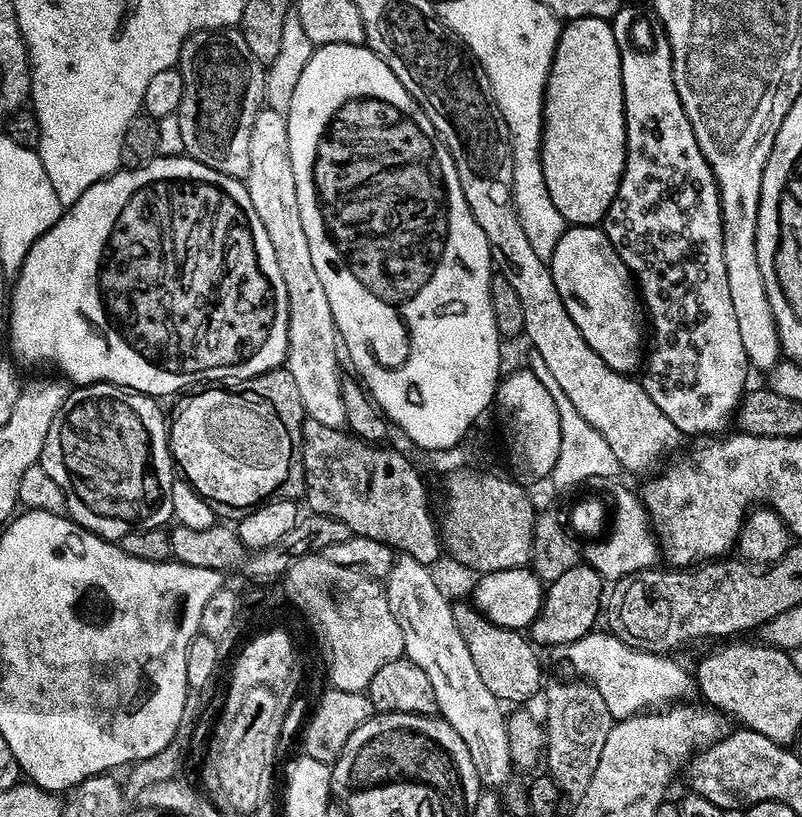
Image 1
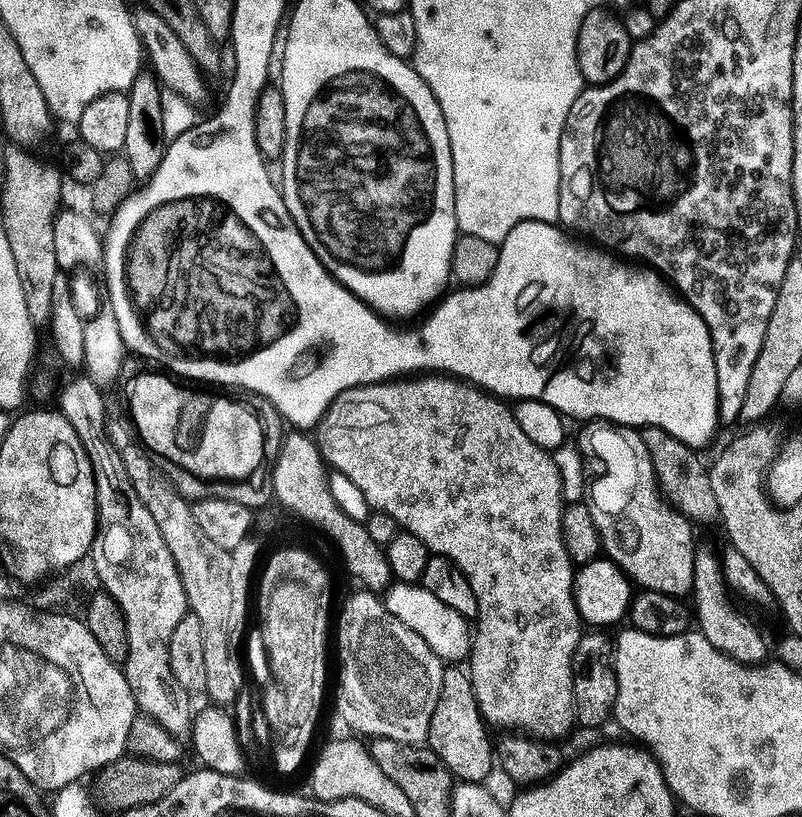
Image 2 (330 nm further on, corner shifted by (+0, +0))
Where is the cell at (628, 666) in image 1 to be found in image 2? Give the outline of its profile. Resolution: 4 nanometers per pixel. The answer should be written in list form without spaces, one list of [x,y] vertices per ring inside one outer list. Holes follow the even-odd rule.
[[[396,582],[386,593],[386,603],[390,614],[394,614],[398,622],[410,626],[410,630],[414,630],[414,634],[418,634],[418,638],[422,638],[422,642],[426,642],[426,646],[430,646],[430,650],[434,650],[440,660],[464,662],[469,659],[474,639],[473,625],[465,616],[458,614],[458,610],[450,610],[450,606],[445,606],[439,598],[434,598],[430,590],[420,584]]]

